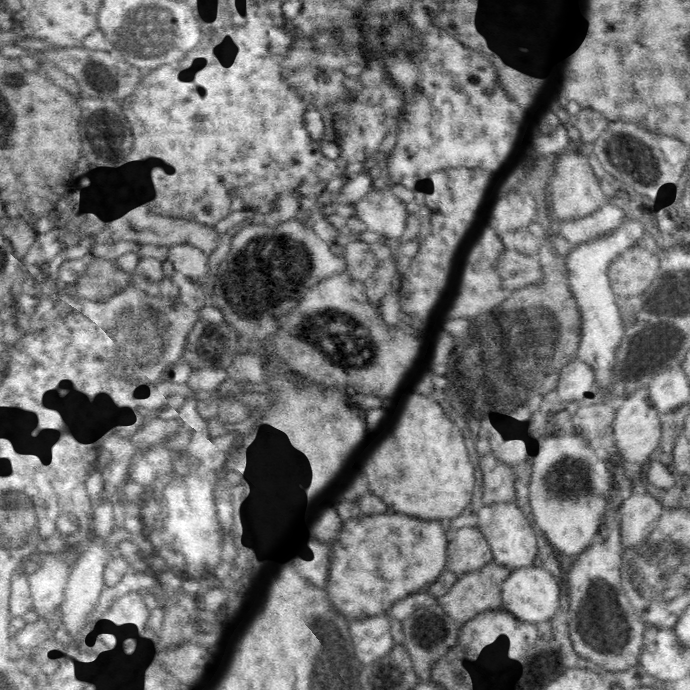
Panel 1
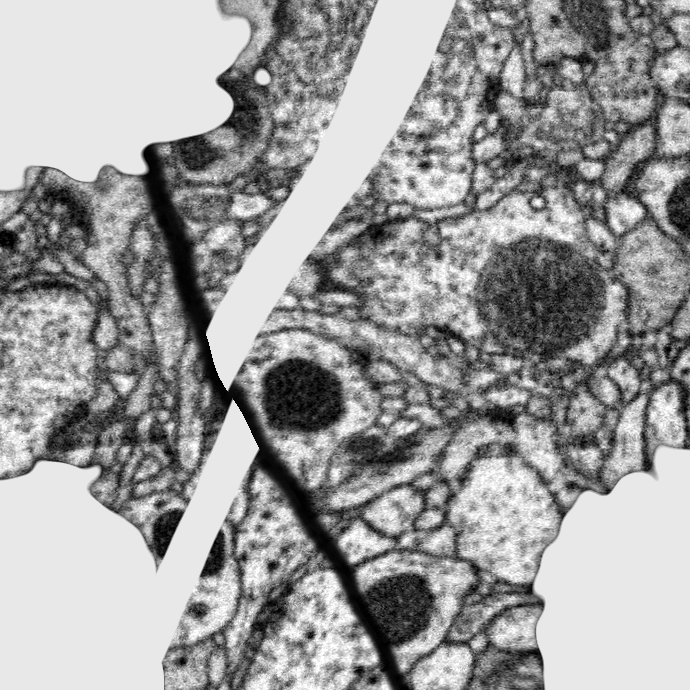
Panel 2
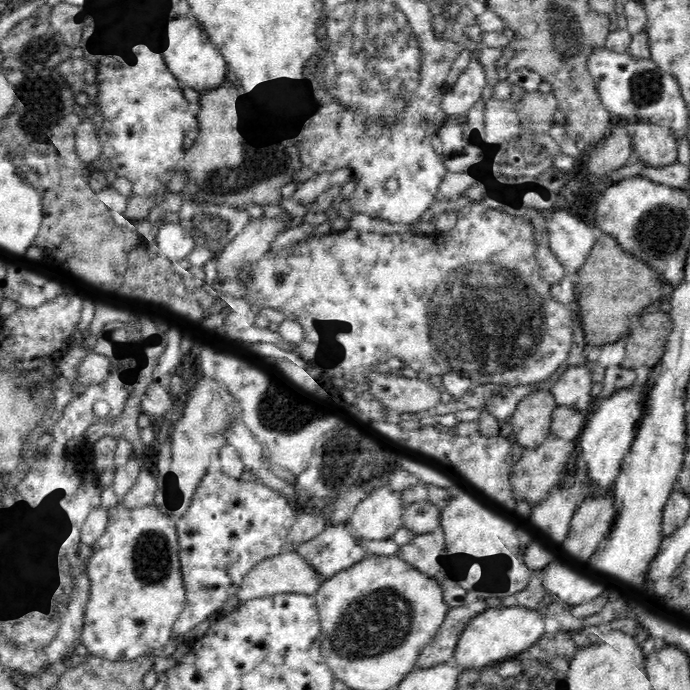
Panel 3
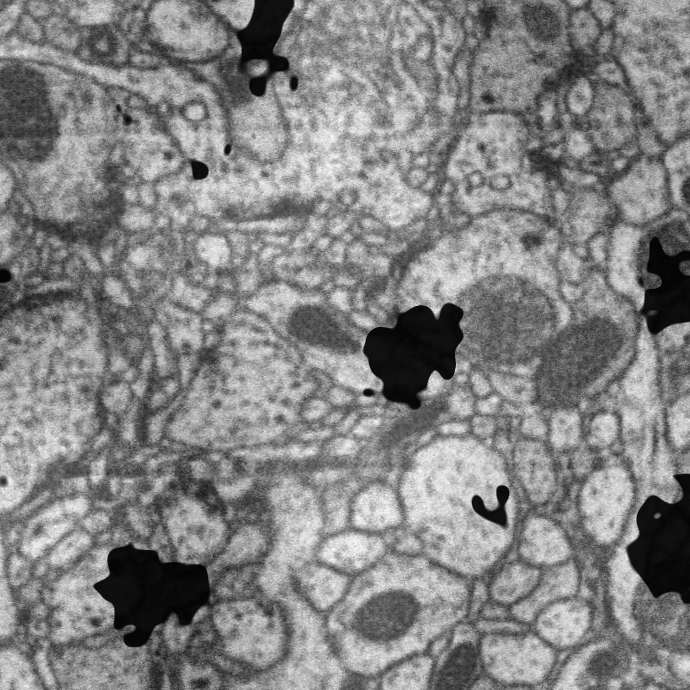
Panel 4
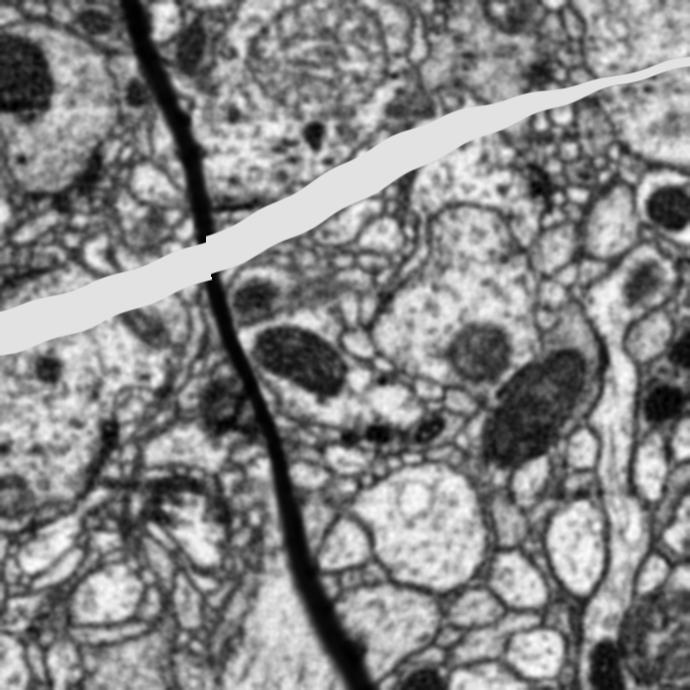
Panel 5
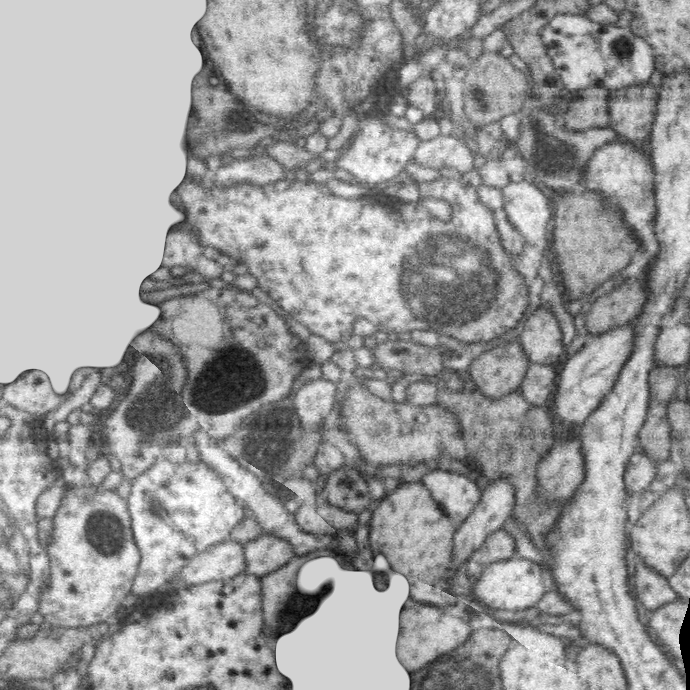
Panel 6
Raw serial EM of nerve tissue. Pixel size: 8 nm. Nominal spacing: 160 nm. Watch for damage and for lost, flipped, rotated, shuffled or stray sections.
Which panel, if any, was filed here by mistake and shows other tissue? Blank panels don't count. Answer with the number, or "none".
none

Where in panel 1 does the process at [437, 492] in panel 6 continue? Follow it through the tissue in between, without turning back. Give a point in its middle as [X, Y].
[513, 540]

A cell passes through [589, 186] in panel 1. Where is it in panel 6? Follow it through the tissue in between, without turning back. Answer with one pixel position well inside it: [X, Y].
[632, 110]

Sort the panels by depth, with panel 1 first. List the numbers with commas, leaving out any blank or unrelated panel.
1, 5, 4, 2, 3, 6

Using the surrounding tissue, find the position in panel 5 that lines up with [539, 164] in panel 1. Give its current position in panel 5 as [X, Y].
[575, 218]

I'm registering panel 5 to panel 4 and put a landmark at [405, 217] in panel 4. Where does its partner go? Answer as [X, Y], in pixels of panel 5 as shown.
[382, 241]

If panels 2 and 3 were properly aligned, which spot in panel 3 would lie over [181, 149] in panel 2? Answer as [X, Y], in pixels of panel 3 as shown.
[200, 167]

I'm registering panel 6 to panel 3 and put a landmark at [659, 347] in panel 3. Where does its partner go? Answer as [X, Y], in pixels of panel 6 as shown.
[619, 321]

